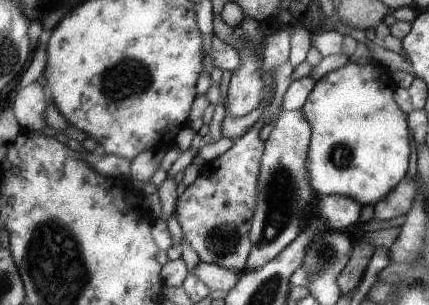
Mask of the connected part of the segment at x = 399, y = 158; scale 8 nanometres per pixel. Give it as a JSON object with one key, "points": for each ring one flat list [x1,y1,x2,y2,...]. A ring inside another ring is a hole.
{"points":[[350,59,339,70,325,74,316,80,301,112,311,127,311,142,307,154,309,184,318,196,349,196,361,206,373,206,385,199,404,180,411,156,411,138,405,112,393,100,393,82,383,66,373,66,373,61,364,65]]}

